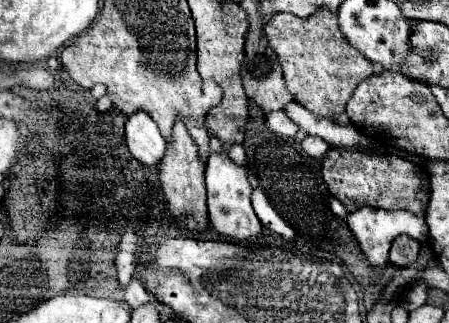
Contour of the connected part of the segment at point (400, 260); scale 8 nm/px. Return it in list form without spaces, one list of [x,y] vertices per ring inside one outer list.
[[[400,235],[394,239],[390,249],[390,263],[396,267],[408,267],[418,259],[420,243],[408,235]]]

